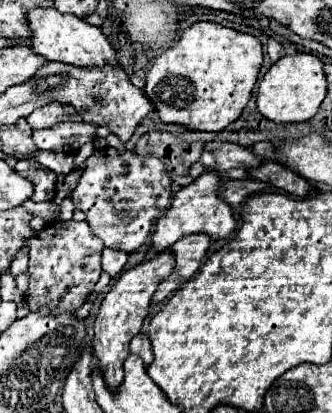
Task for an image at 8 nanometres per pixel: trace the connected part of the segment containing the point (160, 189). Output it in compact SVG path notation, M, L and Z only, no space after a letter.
M95 149L91 157L85 161L85 171L79 179L79 185L75 187L71 195L77 209L81 209L87 215L87 223L97 235L105 247L119 249L125 253L133 253L137 247L141 247L149 233L153 223L171 207L173 191L171 191L171 177L163 165L163 161L157 155L139 155L135 151L125 151L117 155L107 155L107 149Z

